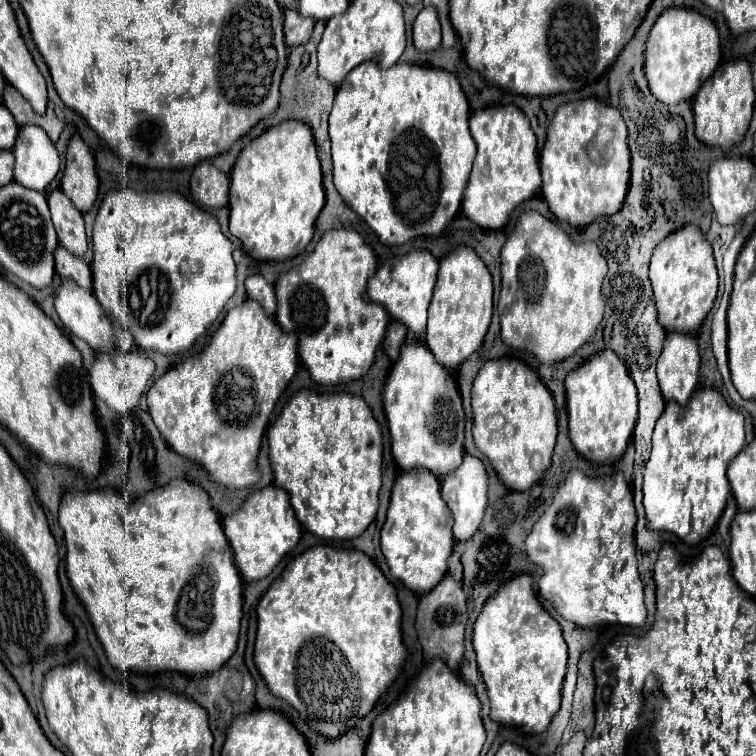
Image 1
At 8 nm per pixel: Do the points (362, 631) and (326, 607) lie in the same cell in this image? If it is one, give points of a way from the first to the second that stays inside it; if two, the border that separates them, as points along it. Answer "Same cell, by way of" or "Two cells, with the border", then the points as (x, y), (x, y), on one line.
Same cell, by way of (344, 624)

